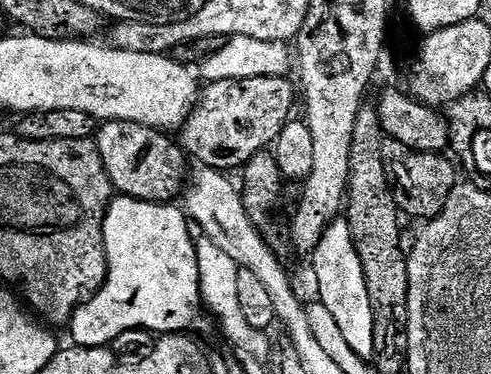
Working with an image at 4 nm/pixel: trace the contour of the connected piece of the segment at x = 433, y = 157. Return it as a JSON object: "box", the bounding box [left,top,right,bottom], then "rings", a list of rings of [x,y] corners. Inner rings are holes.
{"box":[382,138,460,221],"rings":[[[386,138],[382,156],[386,175],[390,179],[390,189],[403,216],[411,215],[421,221],[434,219],[442,212],[452,189],[460,182],[460,176],[454,172],[455,164],[450,164],[445,154],[417,151],[408,145],[400,145],[400,141]]]}

